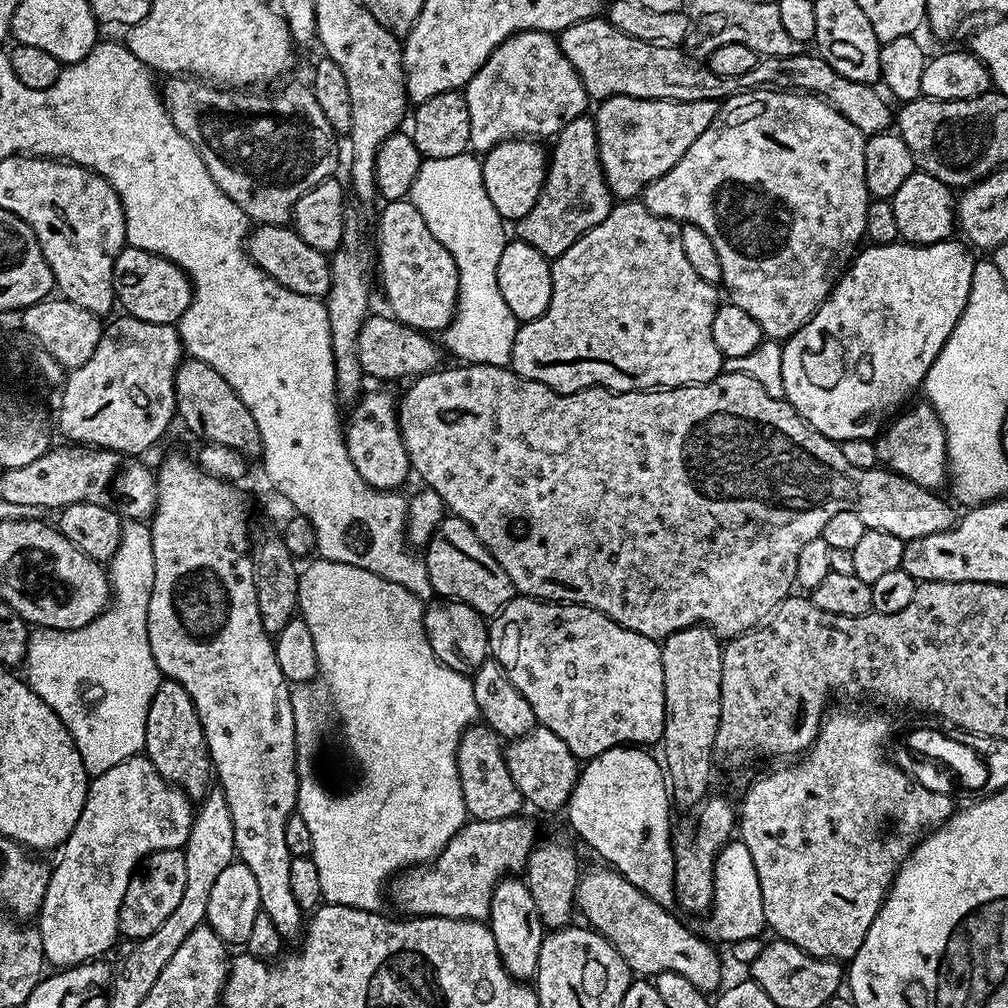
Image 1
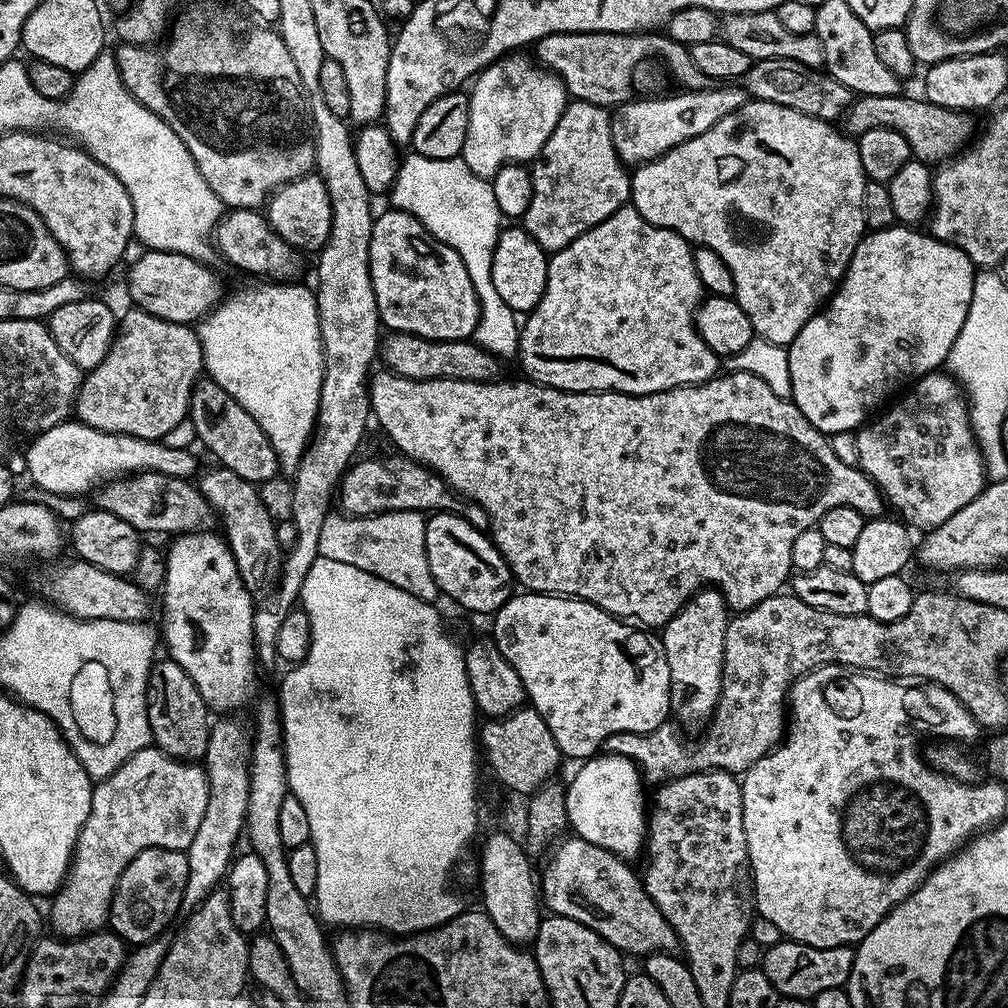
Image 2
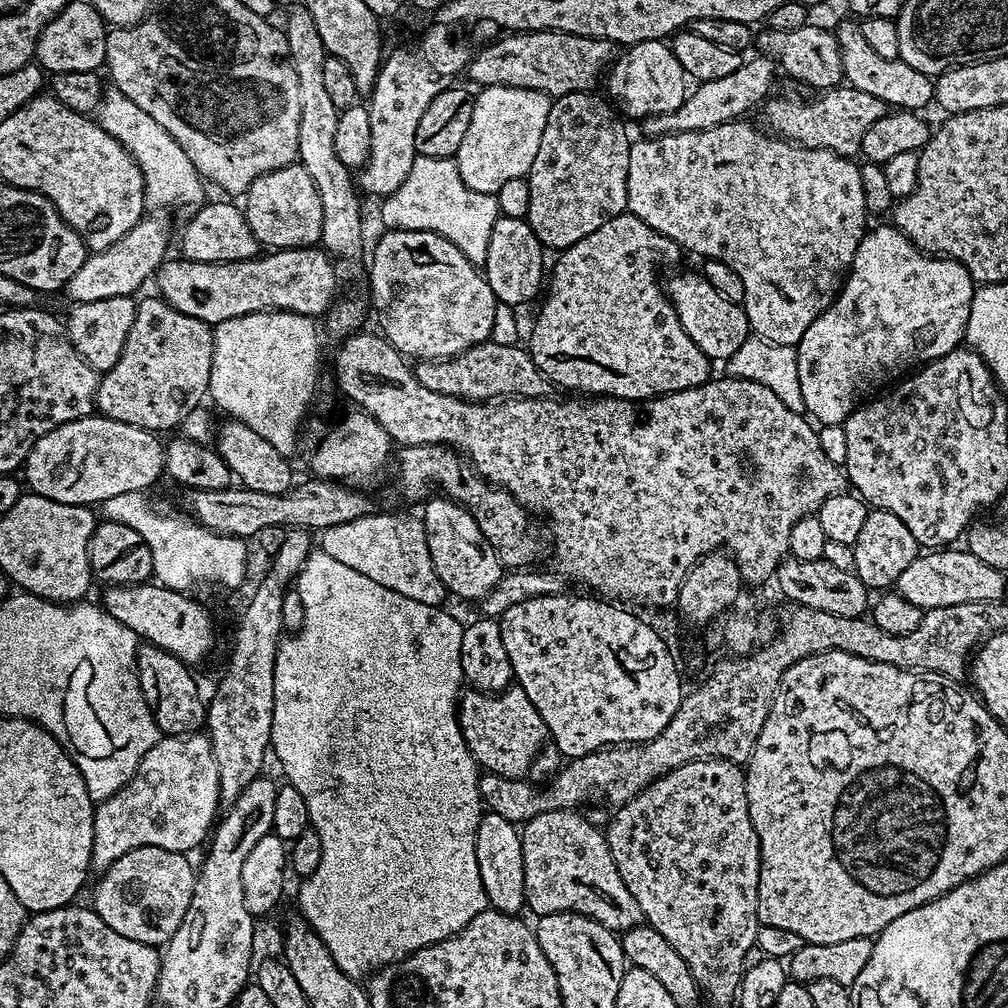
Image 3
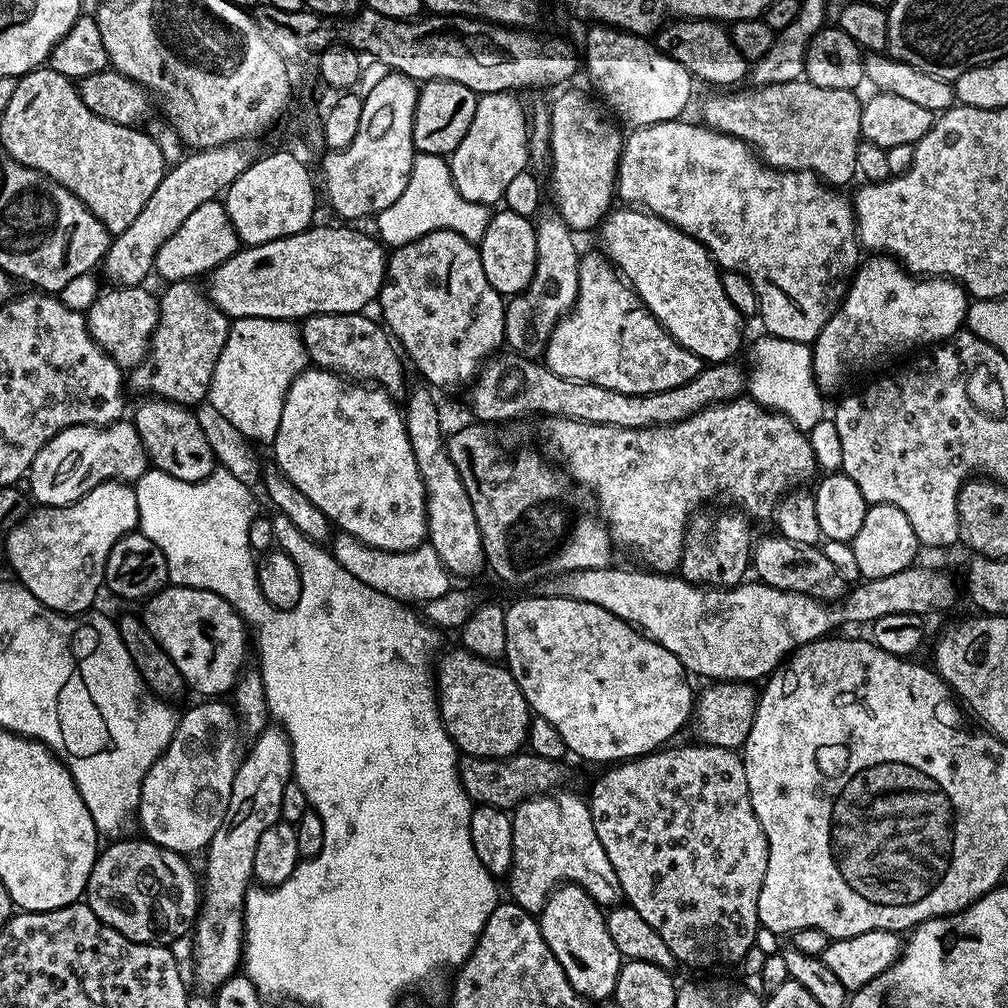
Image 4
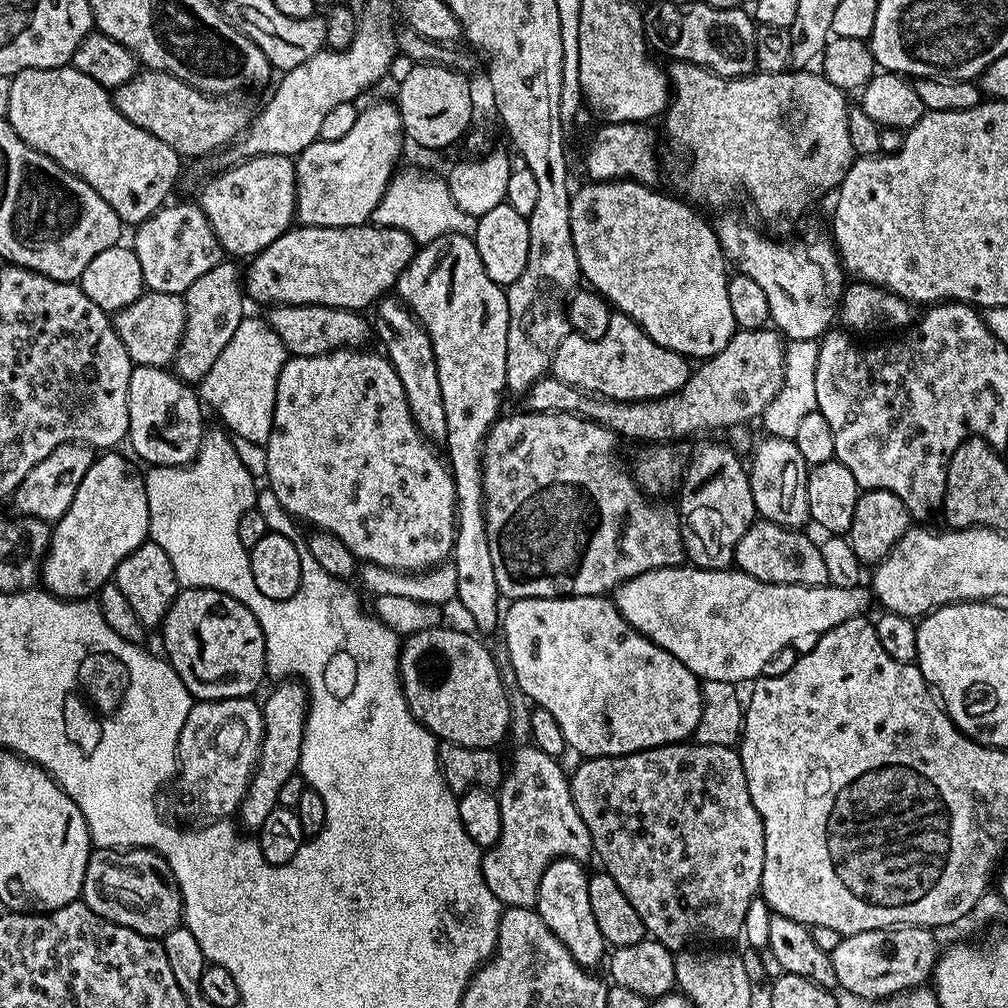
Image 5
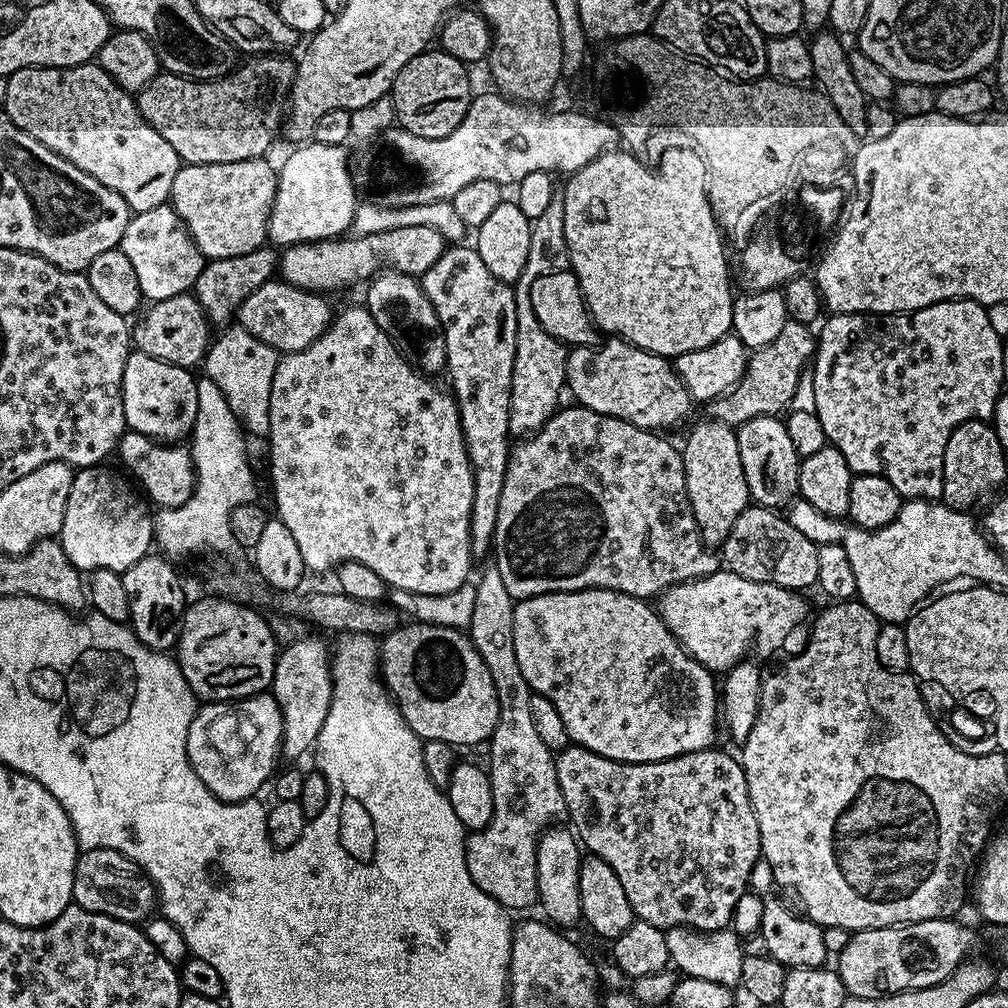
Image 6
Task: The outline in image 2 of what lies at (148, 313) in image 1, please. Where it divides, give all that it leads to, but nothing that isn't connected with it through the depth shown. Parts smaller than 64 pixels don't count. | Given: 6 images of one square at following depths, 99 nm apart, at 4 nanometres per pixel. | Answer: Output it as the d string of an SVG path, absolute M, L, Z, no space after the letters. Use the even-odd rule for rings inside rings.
M144 250L141 253L128 272L128 296L135 307L163 320L191 325L203 320L220 303L220 280L205 261L177 252Z

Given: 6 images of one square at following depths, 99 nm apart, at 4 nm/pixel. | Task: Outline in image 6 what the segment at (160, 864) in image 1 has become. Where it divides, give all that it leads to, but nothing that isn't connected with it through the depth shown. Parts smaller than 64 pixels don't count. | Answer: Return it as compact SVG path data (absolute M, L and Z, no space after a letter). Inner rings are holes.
M109 848L81 851L77 855L72 898L86 910L113 916L115 920L125 920L126 923L135 925L147 921L158 908L156 885L129 856Z

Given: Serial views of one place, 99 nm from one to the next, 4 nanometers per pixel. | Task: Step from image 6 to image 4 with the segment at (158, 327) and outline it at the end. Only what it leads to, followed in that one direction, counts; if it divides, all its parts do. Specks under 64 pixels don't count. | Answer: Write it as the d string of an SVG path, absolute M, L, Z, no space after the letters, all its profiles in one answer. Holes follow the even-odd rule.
M112 286L109 289L109 292L101 291L86 311L88 329L96 345L107 356L114 358L121 370L131 370L144 361L144 356L148 352L160 317L160 302L155 295L151 296L144 286Z

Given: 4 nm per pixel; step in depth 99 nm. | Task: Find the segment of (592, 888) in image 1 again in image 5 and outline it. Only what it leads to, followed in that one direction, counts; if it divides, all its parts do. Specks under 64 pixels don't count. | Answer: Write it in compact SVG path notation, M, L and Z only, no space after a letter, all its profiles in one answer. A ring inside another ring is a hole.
M525 742L521 748L512 752L512 764L510 760L498 789L502 834L498 834L498 842L483 853L480 861L482 878L486 886L490 886L490 894L494 894L501 905L509 908L535 908L536 891L542 882L542 874L546 874L546 866L553 864L557 858L584 862L587 856L593 855L590 830L586 830L586 822L582 822L582 814L578 814L578 806L574 806L570 776L567 771L560 769L560 763L557 757L538 750L531 742Z

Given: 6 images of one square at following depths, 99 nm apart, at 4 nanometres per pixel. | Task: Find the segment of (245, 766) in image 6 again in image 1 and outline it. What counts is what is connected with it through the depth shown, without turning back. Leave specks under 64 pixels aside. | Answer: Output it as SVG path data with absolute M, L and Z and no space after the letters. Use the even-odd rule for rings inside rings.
M143 754L110 766L101 776L91 777L82 814L72 833L64 839L56 865L51 865L46 894L38 913L42 950L49 965L57 964L55 967L63 970L95 961L103 957L100 956L103 952L113 951L120 932L122 898L126 898L130 878L150 854L171 848L183 849L192 829L193 815L193 801L181 788L168 784Z

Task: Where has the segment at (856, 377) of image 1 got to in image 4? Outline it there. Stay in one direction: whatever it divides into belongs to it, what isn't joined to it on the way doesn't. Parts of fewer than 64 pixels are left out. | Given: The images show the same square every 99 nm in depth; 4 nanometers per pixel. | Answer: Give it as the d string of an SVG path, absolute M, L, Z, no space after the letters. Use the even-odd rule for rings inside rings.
M869 255L851 277L848 292L840 303L840 309L833 314L830 322L826 322L826 326L811 345L816 384L822 390L836 388L843 382L844 375L854 371L855 368L860 372L868 372L879 364L888 364L891 360L906 355L907 352L915 353L917 350L924 350L952 339L965 327L969 303L968 293L954 280L917 278L903 264L890 256Z

